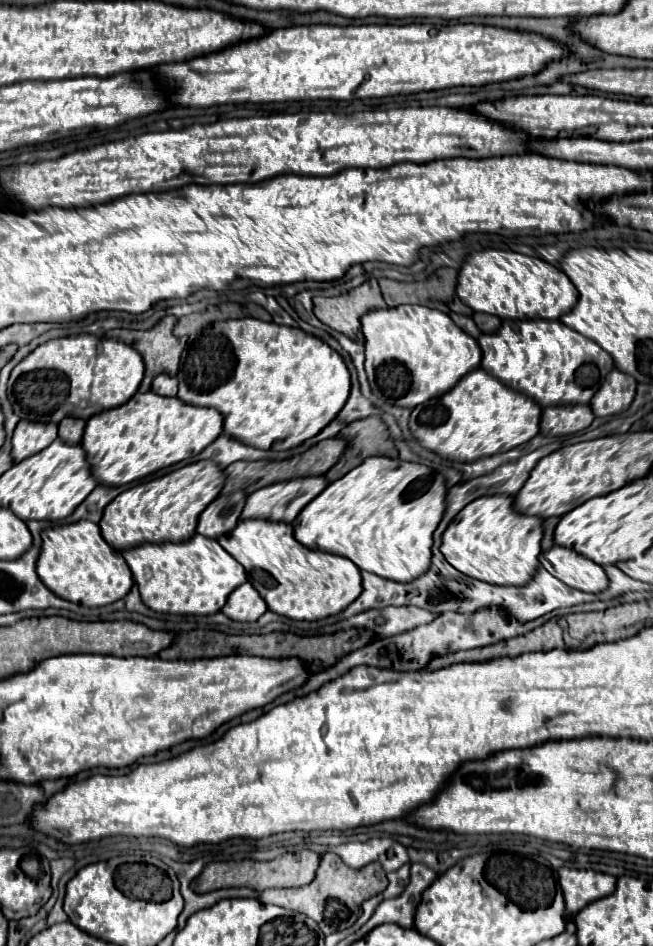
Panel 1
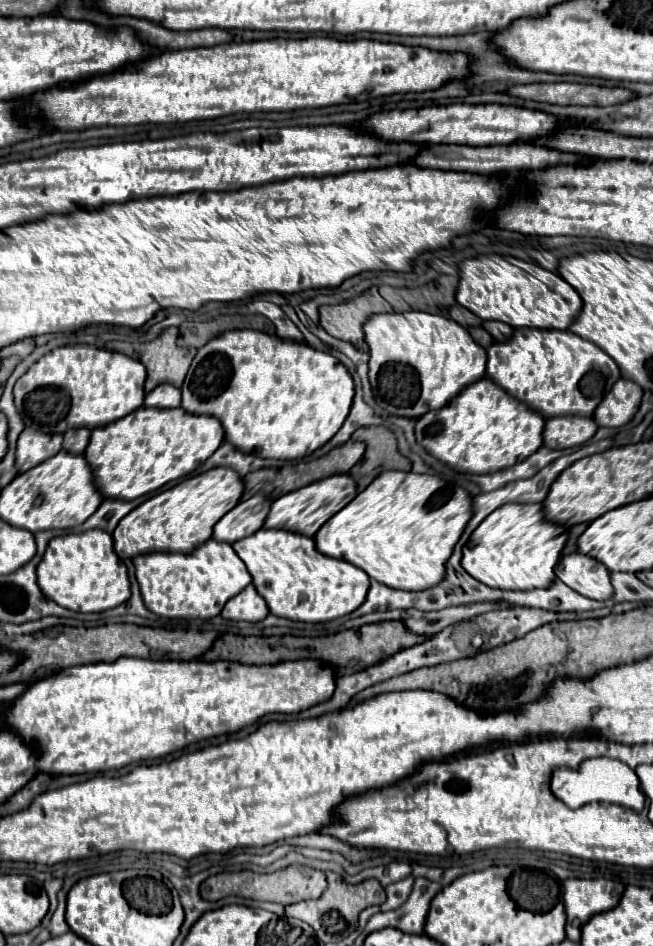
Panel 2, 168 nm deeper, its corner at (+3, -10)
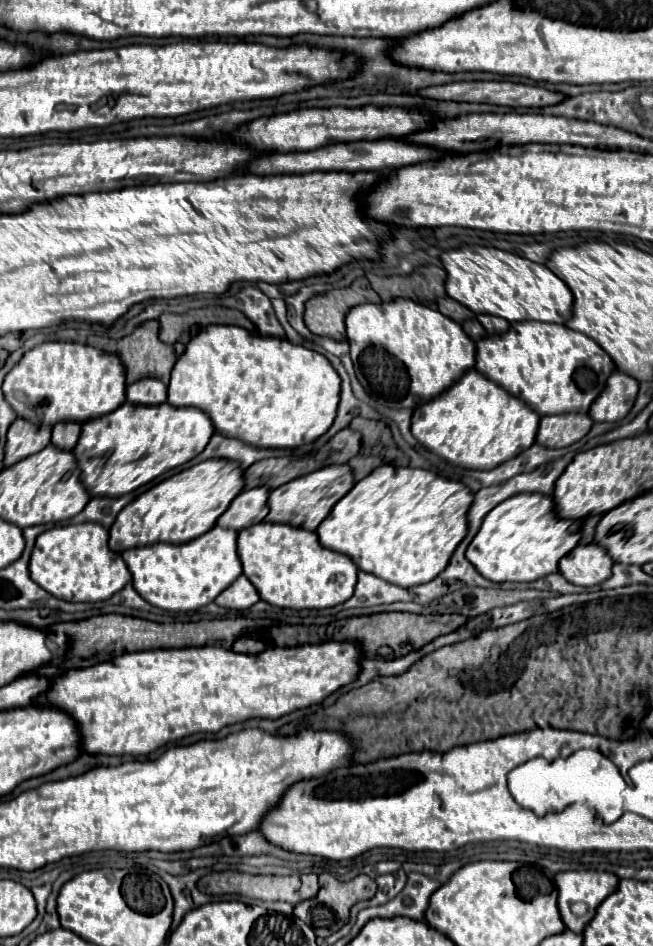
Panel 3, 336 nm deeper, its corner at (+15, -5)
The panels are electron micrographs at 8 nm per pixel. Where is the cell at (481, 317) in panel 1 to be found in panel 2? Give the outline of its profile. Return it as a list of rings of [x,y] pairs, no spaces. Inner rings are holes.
[[[484,321],[482,325],[494,337],[494,341],[506,341],[512,337],[512,331],[514,331],[510,325],[500,323],[500,321]]]

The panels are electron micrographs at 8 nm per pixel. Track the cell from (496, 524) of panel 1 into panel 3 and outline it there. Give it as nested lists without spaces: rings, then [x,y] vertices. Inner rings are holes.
[[[518,494],[492,508],[466,548],[468,562],[492,582],[534,582],[558,572],[558,560],[580,540],[582,520],[564,520],[554,512],[552,496]]]

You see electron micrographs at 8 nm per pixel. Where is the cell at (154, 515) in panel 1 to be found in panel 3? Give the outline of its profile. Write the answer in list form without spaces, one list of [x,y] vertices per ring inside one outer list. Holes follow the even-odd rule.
[[[212,458],[194,464],[180,474],[166,478],[164,482],[152,486],[128,506],[120,510],[116,522],[110,528],[110,550],[124,552],[136,546],[148,546],[158,542],[184,544],[202,534],[206,534],[218,516],[230,506],[236,494],[242,490],[242,470],[236,462]]]

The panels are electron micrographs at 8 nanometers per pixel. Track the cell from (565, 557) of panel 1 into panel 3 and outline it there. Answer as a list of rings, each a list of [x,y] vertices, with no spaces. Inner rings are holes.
[[[578,544],[572,552],[568,552],[558,562],[558,570],[568,582],[590,588],[590,586],[602,584],[610,576],[612,564],[614,564],[612,558],[608,558],[602,546]]]

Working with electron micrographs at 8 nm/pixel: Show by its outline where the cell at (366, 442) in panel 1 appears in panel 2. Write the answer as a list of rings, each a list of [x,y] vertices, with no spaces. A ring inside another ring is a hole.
[[[366,427],[352,435],[354,441],[366,443],[366,453],[360,463],[350,469],[350,475],[356,479],[358,487],[366,489],[384,469],[410,469],[410,461],[398,453],[396,435],[388,429],[388,447],[386,447],[386,427]]]

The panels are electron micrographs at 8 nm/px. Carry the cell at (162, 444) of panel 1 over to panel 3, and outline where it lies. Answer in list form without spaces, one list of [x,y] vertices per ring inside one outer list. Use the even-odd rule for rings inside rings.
[[[124,402],[124,406],[104,418],[84,422],[80,442],[72,452],[90,496],[114,496],[114,490],[128,494],[160,474],[190,462],[206,448],[212,434],[214,426],[202,410],[176,408],[168,402],[158,406],[134,406]]]

